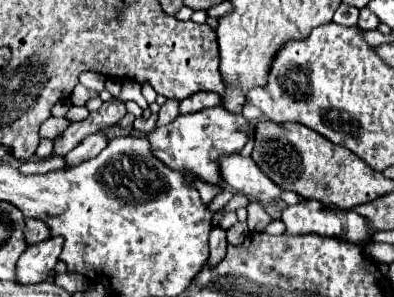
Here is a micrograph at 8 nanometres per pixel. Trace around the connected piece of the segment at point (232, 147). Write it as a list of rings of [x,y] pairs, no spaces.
[[[210,107],[210,109],[202,109],[190,115],[178,115],[172,123],[164,125],[164,127],[156,127],[150,133],[132,129],[130,135],[134,137],[148,137],[150,145],[152,145],[152,153],[164,161],[164,165],[168,165],[174,171],[180,171],[186,179],[186,183],[190,187],[194,187],[194,179],[204,181],[208,185],[214,187],[224,187],[224,179],[220,177],[220,167],[218,161],[224,155],[232,155],[232,153],[240,153],[246,145],[248,133],[250,133],[250,123],[240,115],[240,113],[228,113],[226,109],[220,107]]]

